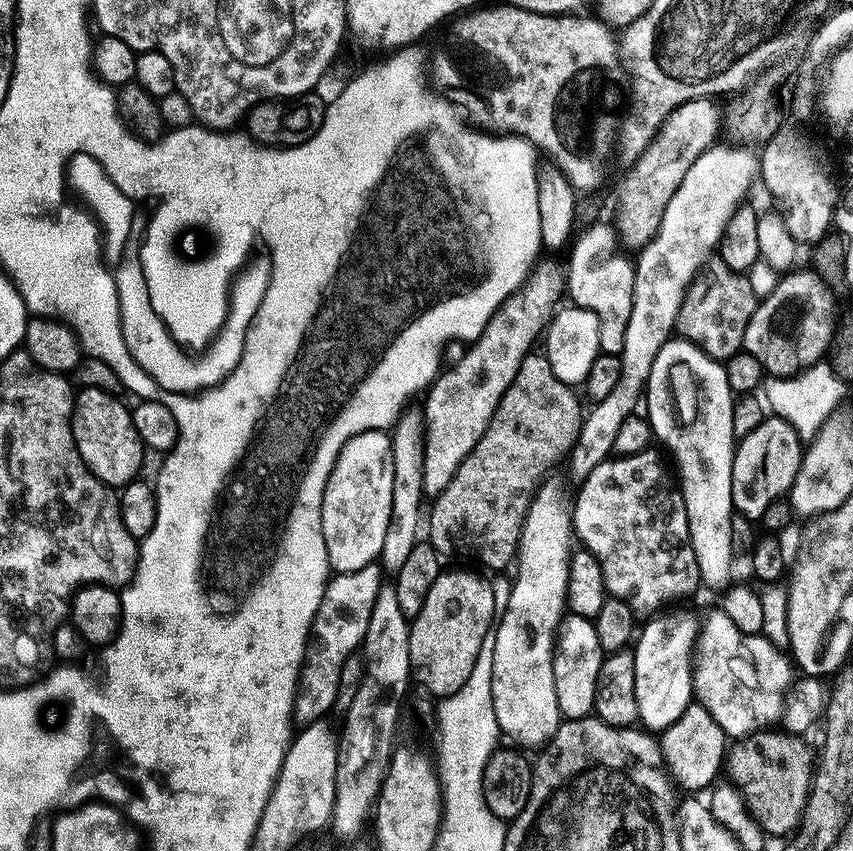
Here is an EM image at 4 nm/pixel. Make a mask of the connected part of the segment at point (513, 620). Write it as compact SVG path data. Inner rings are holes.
M541 483L528 508L524 525L520 531L518 565L516 580L511 581L512 589L506 606L499 613L498 623L494 628L494 662L492 663L492 701L498 726L513 745L521 749L543 749L548 739L556 733L561 722L558 694L554 690L554 666L552 650L554 633L560 626L566 612L568 599L568 539L574 536L572 518L567 507L563 508L564 498L556 484Z

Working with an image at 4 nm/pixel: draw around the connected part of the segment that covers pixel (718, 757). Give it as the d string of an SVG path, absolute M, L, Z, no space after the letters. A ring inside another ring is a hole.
M695 702L689 704L670 727L659 733L658 739L666 772L673 785L677 789L685 788L685 793L702 793L700 791L704 787L707 789L713 783L711 780L718 774L720 776L725 767L726 737L724 731L700 704Z

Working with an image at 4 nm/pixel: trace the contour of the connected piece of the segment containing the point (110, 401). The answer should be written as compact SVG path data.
M80 388L75 393L72 406L72 433L82 454L82 462L103 484L113 489L123 489L125 484L132 483L141 475L140 467L144 464L146 449L140 440L129 405L120 401L119 395L93 388Z

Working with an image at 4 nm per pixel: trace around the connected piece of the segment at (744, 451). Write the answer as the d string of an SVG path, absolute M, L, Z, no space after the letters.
M769 415L750 434L739 437L732 454L732 507L739 515L756 522L771 503L788 494L798 474L802 441L781 416Z

